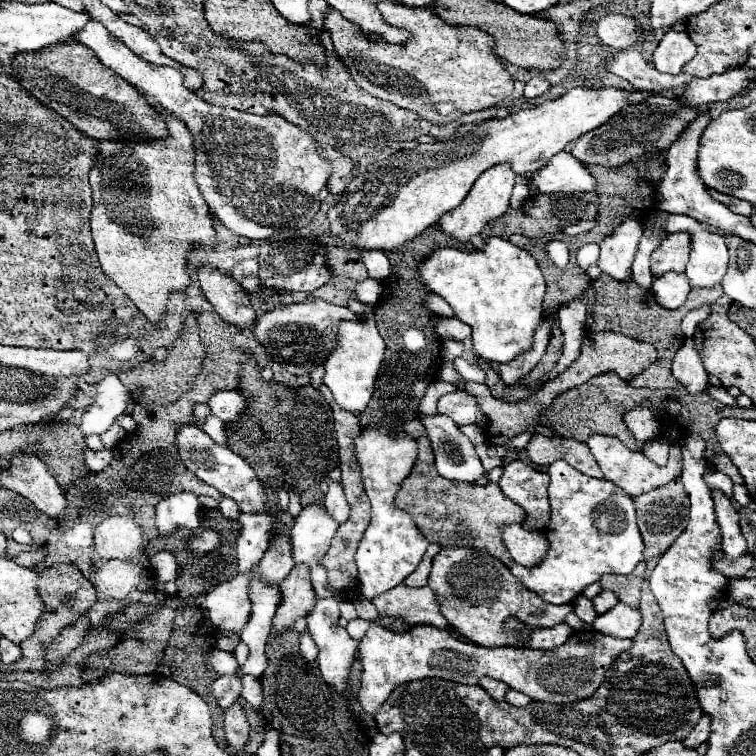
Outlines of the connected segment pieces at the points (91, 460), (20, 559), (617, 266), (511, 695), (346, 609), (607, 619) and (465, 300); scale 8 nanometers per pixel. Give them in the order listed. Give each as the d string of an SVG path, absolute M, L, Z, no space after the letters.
M84 450L84 462L92 472L100 472L104 470L110 462L112 462L112 452L110 450L102 450L102 452L92 452L92 450Z
M40 548L40 550L32 550L32 552L24 552L24 554L16 556L14 562L18 562L20 566L28 566L28 568L30 568L30 564L42 560L42 556L44 556L44 548Z
M626 220L610 236L600 242L598 268L610 274L618 282L632 280L632 262L638 252L638 240L642 238L640 222Z
M510 690L510 692L506 694L506 702L508 702L508 704L512 704L512 706L520 706L520 708L526 708L526 704L530 704L532 700L530 700L526 694L522 694L522 692Z
M322 504L306 506L300 512L300 516L294 520L294 528L292 528L292 558L294 558L294 564L306 564L310 568L310 576L312 576L310 580L312 580L312 588L314 588L316 596L318 598L334 598L334 600L338 600L342 616L348 618L348 620L354 620L356 618L356 610L354 610L352 602L346 600L346 596L338 596L338 592L334 592L330 588L330 582L328 582L328 576L326 576L326 568L322 568L322 564L320 564L322 556L328 552L330 540L332 540L336 530L338 530L338 522L334 522L334 518L326 512L326 508Z
M618 602L610 612L596 616L594 630L614 638L634 638L640 628L640 612Z
M490 238L484 250L458 250L458 248L440 248L430 254L424 264L420 264L420 280L426 288L442 296L456 312L456 318L470 324L472 328L472 348L476 358L484 362L500 362L508 364L514 356L530 350L534 328L542 318L542 302L544 302L544 276L536 264L536 260L524 252L522 248L510 244L502 238Z

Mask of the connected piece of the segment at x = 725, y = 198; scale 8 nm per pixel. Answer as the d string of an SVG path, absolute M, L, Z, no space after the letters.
M708 188L708 192L710 192L710 196L712 196L714 200L722 202L724 206L728 206L728 208L730 208L732 212L736 212L736 214L742 214L742 216L752 216L752 212L754 212L754 206L752 206L750 202L746 202L746 200L732 198L732 196L722 194L722 192L718 192L718 190L712 190L712 188Z

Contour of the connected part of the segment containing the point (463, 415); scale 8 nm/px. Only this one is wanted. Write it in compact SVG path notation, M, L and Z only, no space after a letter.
M464 388L442 396L438 400L438 414L450 416L458 426L464 424L480 426L484 418L482 408L478 408L478 400L474 400L474 396L470 396L470 392L466 392Z

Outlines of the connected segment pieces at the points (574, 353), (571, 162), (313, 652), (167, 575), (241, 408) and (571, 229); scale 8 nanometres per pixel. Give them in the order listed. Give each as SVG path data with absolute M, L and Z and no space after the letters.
M578 298L564 304L558 310L558 322L560 322L560 330L564 334L564 346L562 346L562 356L560 356L556 368L544 376L545 382L555 379L560 372L564 372L578 358L582 338L586 333L586 320L586 306Z
M556 154L542 170L528 174L528 184L540 192L594 192L596 180L572 154Z
M304 632L304 634L300 636L300 652L302 652L302 656L304 656L306 660L310 660L310 662L314 662L314 660L318 658L318 646L310 640L308 632Z
M158 552L150 562L152 562L152 568L156 572L158 582L176 580L176 560L170 552Z
M224 390L218 392L218 396L212 396L208 400L208 406L214 416L218 416L224 424L240 420L242 414L246 414L246 398L242 392L236 390Z
M595 220L580 221L567 226L563 229L563 232L571 236L577 236L579 234L590 231L595 225Z

